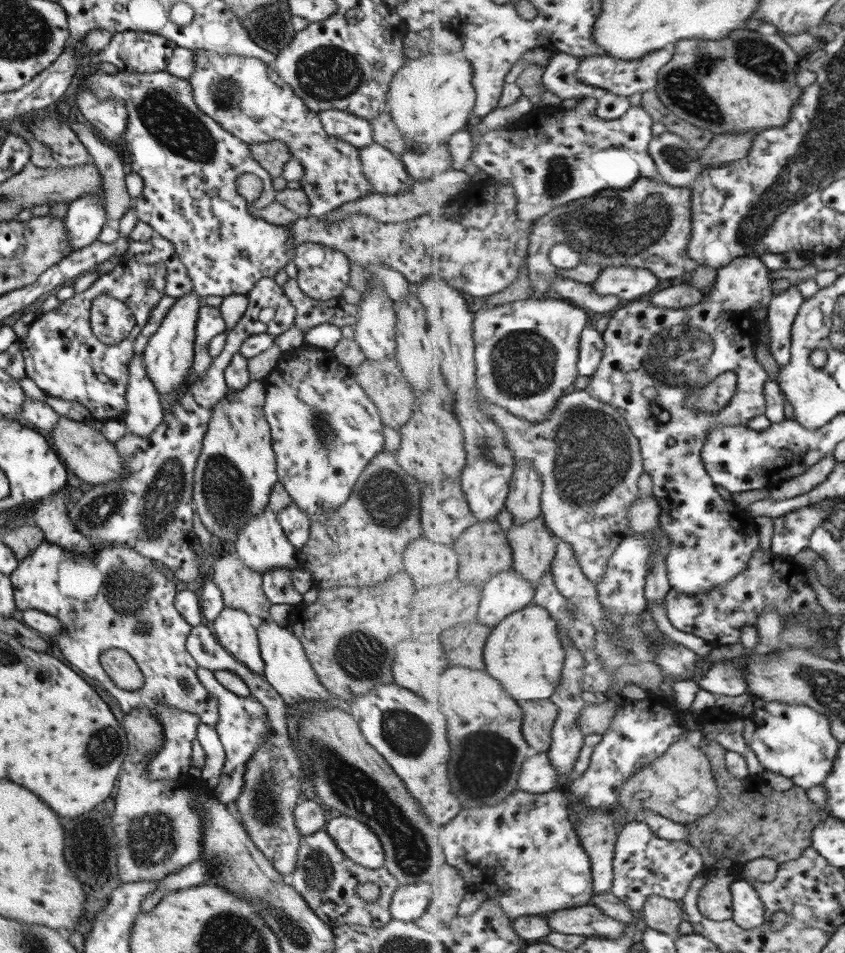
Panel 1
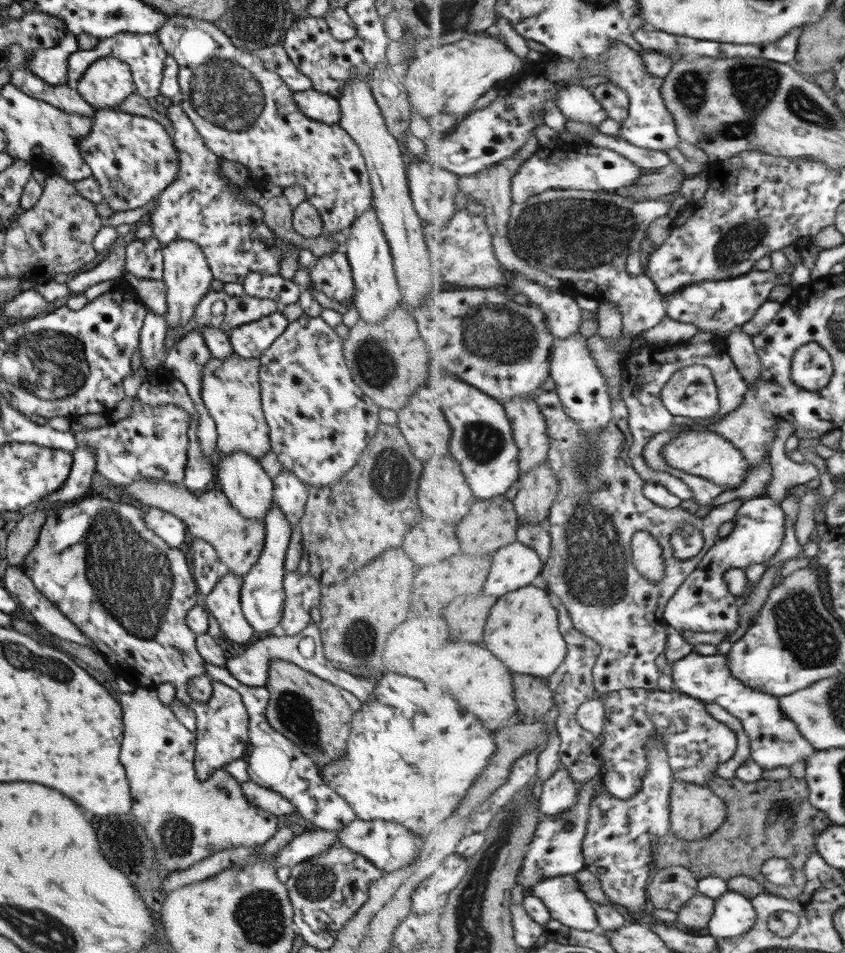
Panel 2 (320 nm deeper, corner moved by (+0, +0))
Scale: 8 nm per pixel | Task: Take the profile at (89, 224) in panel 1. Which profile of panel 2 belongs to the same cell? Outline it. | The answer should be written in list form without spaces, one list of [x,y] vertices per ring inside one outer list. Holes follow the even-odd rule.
[[[97,109],[93,117],[90,132],[76,145],[111,211],[139,208],[173,182],[178,171],[178,152],[161,124],[111,109]]]

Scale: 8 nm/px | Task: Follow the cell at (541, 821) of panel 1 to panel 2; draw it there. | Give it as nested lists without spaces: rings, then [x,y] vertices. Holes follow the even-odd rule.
[[[574,875],[543,879],[533,887],[532,895],[543,900],[553,919],[577,930],[599,930],[596,903],[587,898]]]

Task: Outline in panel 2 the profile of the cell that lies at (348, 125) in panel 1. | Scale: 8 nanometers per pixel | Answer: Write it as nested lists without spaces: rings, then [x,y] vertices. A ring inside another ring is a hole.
[[[307,89],[303,92],[292,91],[295,106],[311,120],[325,124],[338,124],[340,117],[339,105],[332,96]]]

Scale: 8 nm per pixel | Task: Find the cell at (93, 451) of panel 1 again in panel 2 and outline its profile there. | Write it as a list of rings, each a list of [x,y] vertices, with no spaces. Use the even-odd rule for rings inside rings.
[[[139,479],[135,483],[120,486],[120,489],[147,507],[160,508],[180,518],[193,538],[202,538],[212,544],[223,572],[242,578],[262,552],[264,524],[241,516],[215,484],[205,489],[205,493],[200,496],[194,496],[183,485],[177,487],[163,481],[151,481],[151,479]]]

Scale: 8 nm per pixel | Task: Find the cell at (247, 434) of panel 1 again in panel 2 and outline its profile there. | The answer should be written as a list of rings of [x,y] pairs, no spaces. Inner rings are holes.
[[[229,355],[225,360],[211,357],[203,366],[200,396],[207,415],[215,423],[217,458],[243,451],[257,461],[270,449],[268,426],[260,408],[258,371],[257,358],[240,358],[237,355]]]

